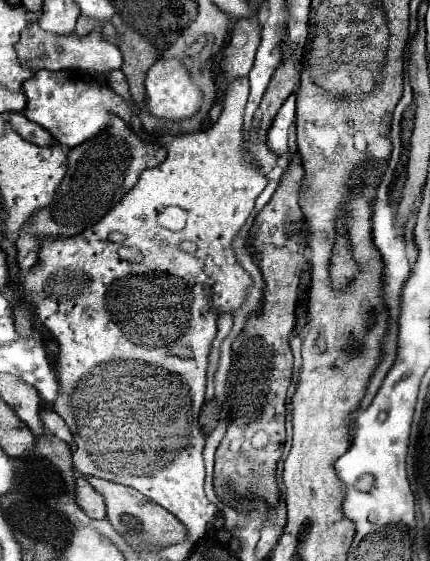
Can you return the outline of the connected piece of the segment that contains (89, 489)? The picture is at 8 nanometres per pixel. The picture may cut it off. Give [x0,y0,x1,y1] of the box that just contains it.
[77,476,105,518]

